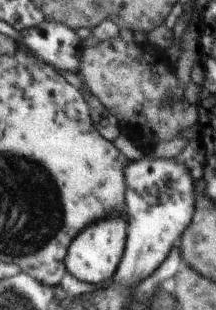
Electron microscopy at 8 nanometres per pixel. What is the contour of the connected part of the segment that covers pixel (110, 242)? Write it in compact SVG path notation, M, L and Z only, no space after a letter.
M126 215L120 217L106 217L102 221L96 221L92 227L84 229L84 233L77 235L68 248L65 264L67 271L74 277L78 277L84 283L100 283L106 279L114 279L119 265L123 262L124 251L127 249L126 237L128 237L129 221Z

